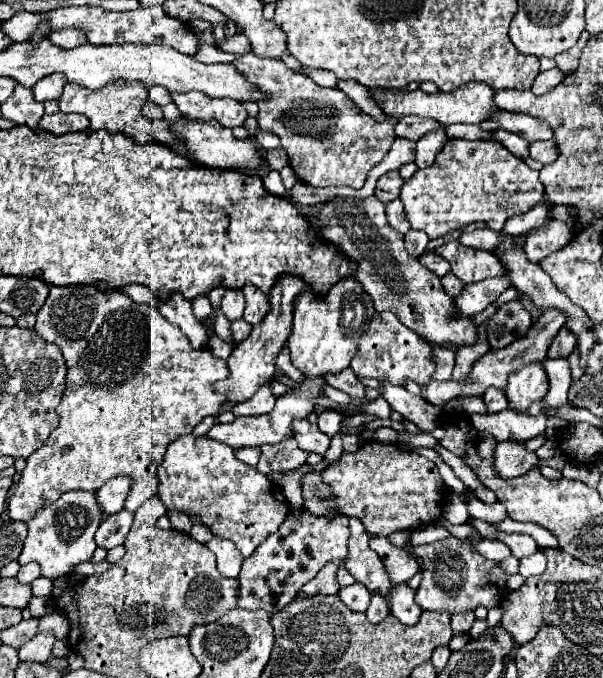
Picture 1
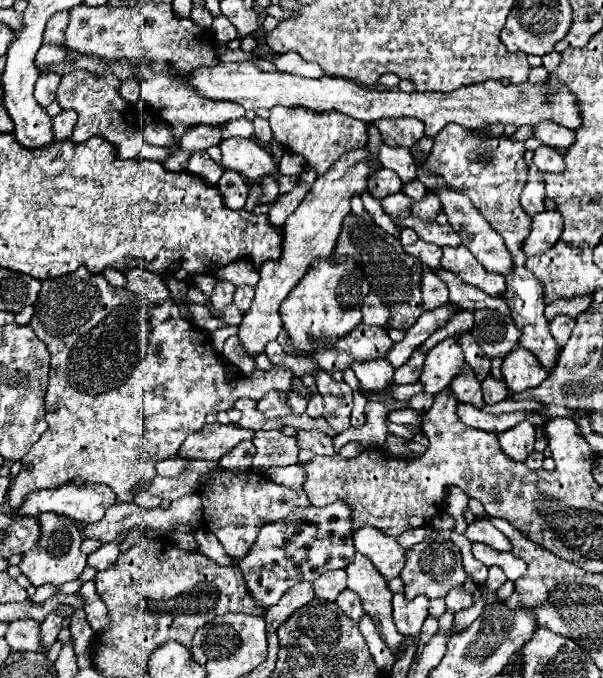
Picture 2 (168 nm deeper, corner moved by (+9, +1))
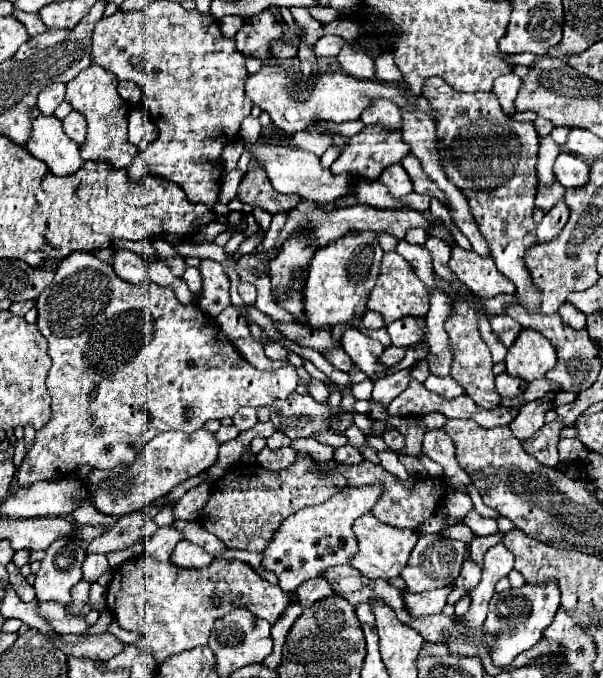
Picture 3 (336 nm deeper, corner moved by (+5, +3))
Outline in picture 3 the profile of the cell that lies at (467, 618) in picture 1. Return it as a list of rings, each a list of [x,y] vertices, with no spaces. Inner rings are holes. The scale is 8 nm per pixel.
[[[469,551],[465,555],[465,563],[463,563],[463,569],[459,573],[459,577],[455,579],[455,587],[465,587],[465,589],[475,589],[475,585],[479,583],[481,579],[481,567],[471,559]]]

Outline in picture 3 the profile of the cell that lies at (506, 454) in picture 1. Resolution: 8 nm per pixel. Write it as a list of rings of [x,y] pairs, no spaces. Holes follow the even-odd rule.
[[[549,391],[545,397],[543,397],[543,403],[527,403],[519,409],[519,415],[511,421],[511,431],[515,431],[515,437],[519,441],[525,441],[527,437],[531,437],[537,429],[541,429],[545,425],[545,413],[549,409],[553,409],[555,401],[555,393]]]

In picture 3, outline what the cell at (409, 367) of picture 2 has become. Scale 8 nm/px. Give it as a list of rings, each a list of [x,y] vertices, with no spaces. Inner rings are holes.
[[[403,369],[403,371],[393,371],[381,379],[375,381],[373,387],[373,401],[379,401],[383,407],[387,407],[391,403],[391,399],[395,399],[399,395],[399,391],[405,391],[409,385],[409,371],[411,369]]]

